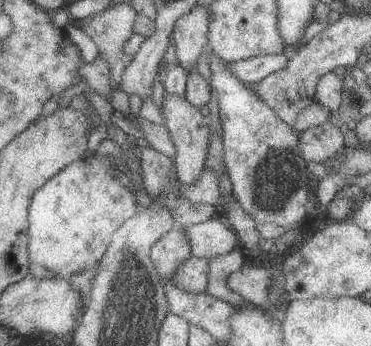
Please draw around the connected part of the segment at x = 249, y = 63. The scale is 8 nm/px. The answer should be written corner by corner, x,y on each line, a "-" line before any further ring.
270,54
254,56
235,62
224,62
225,68
237,77
243,84
256,83
264,79
269,73
282,69
287,64
288,56

